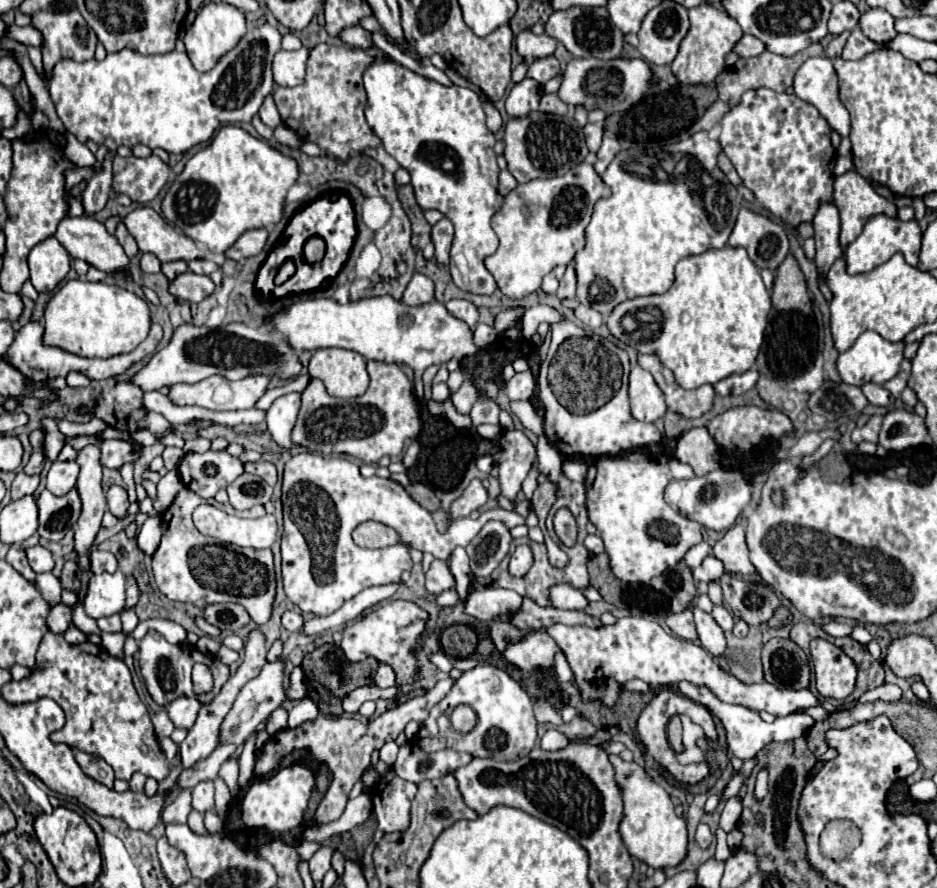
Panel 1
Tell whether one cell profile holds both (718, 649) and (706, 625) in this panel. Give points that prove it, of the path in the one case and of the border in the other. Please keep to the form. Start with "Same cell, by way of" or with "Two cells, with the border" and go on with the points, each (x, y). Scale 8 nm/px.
Same cell, by way of (709, 637)

